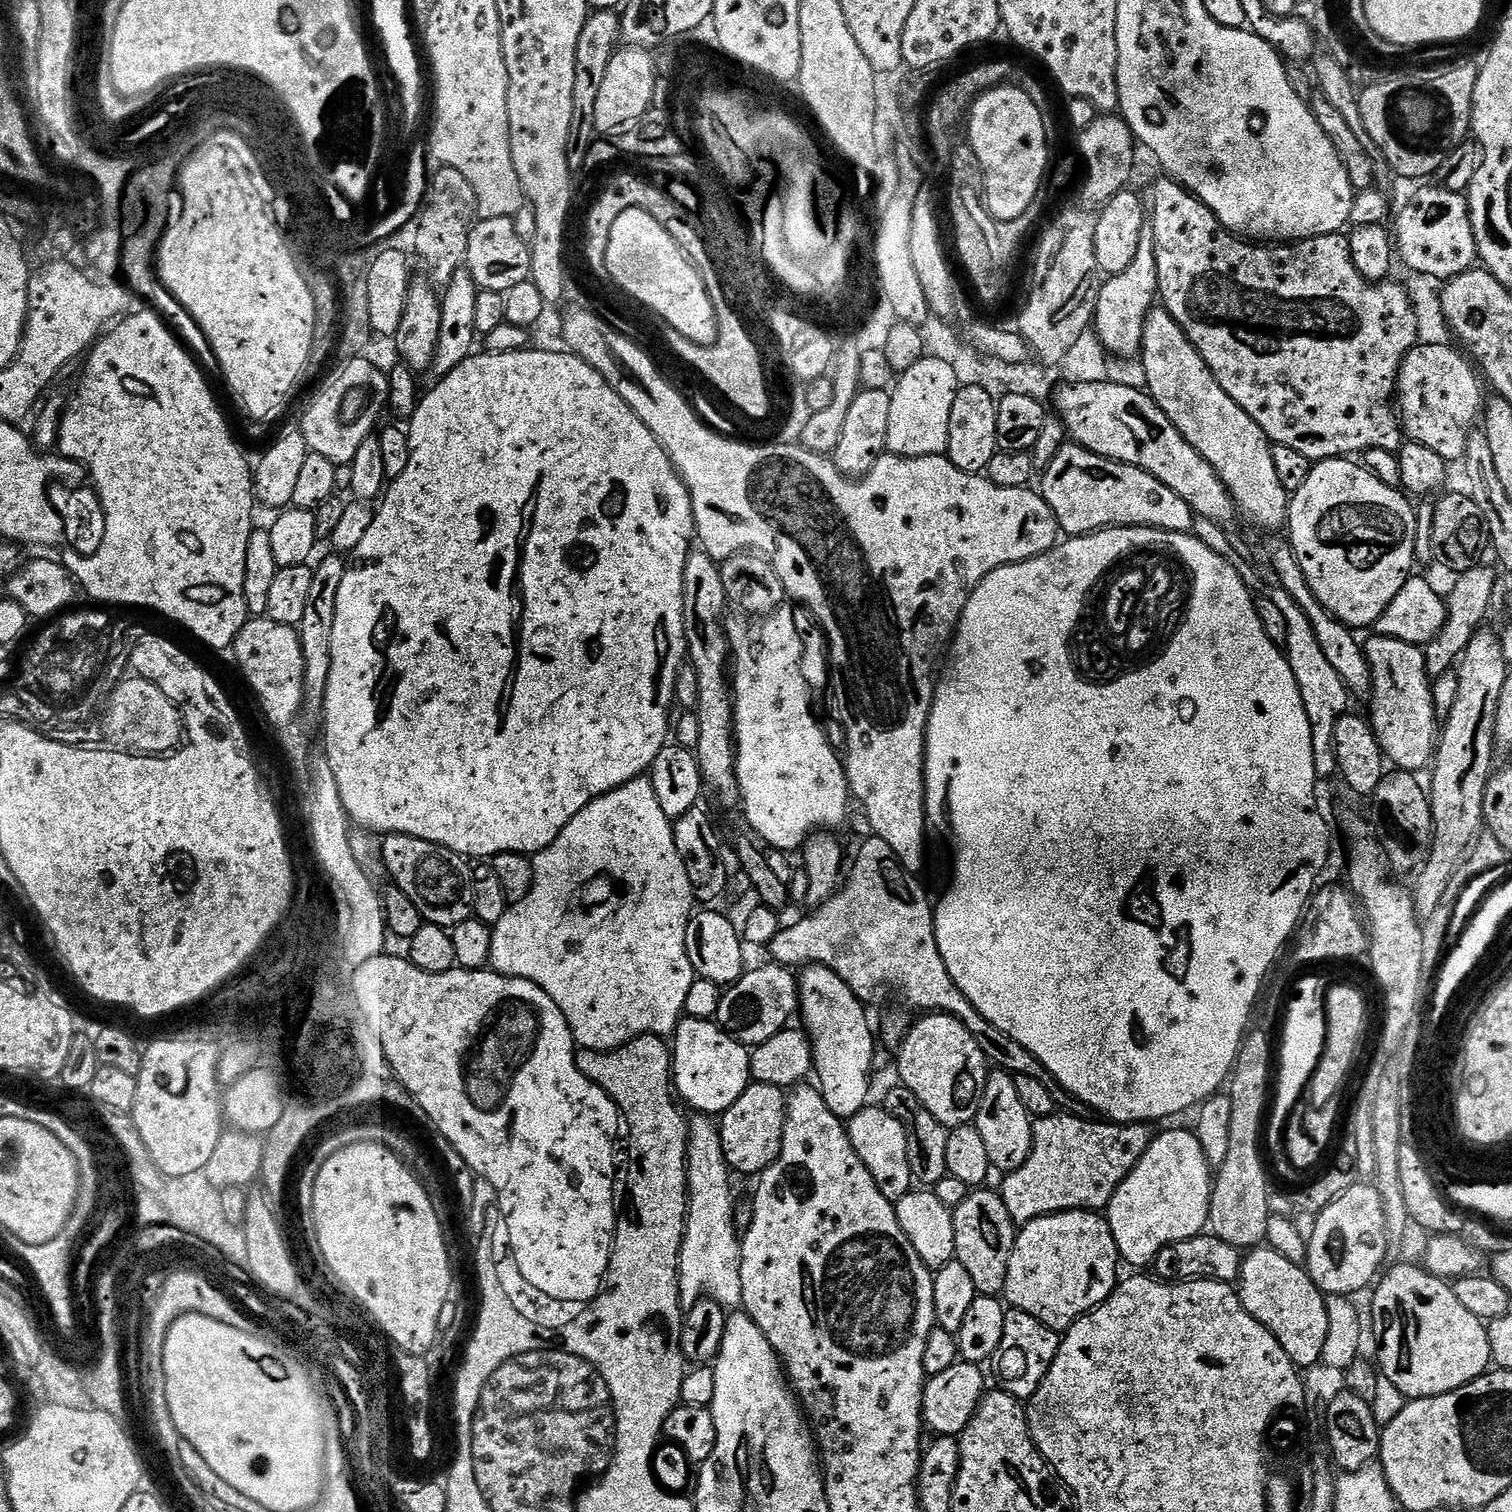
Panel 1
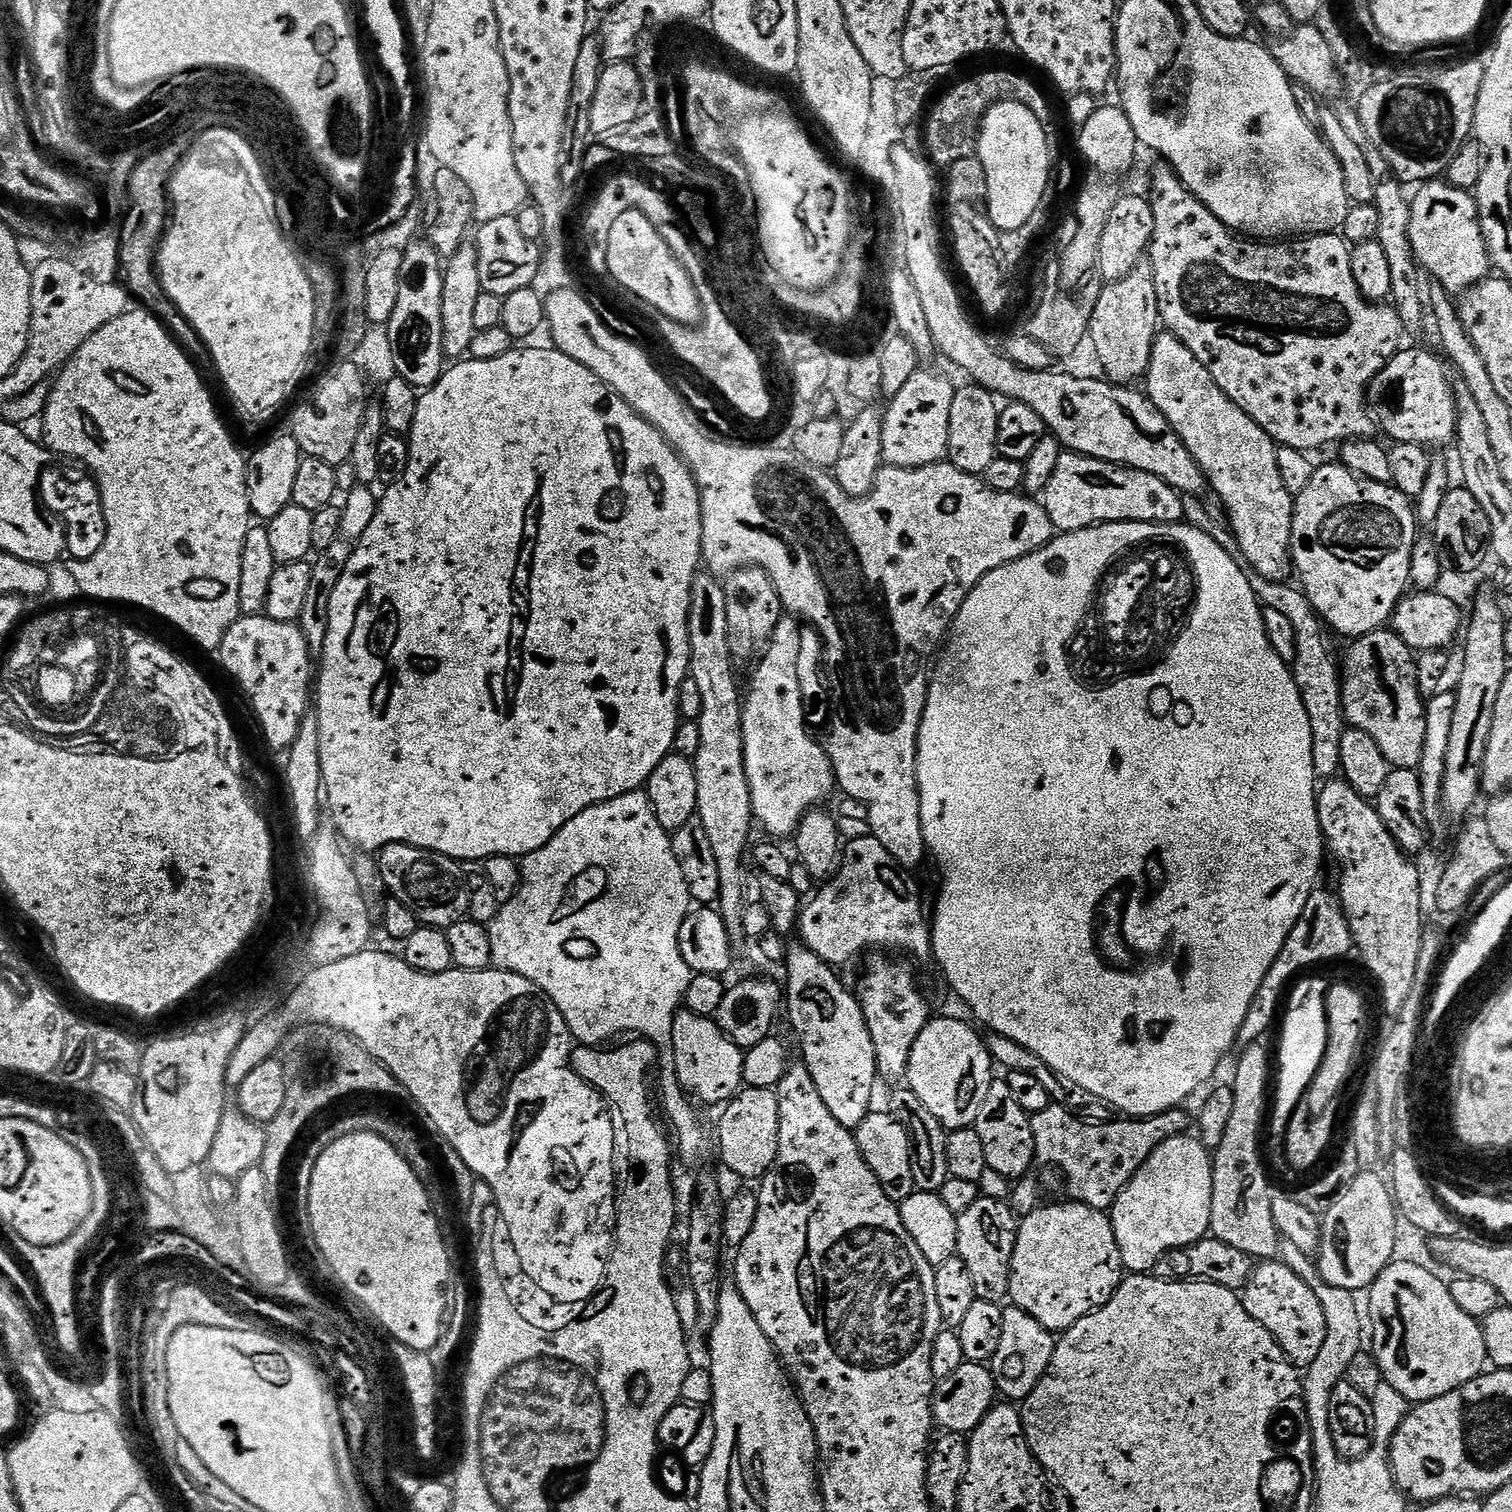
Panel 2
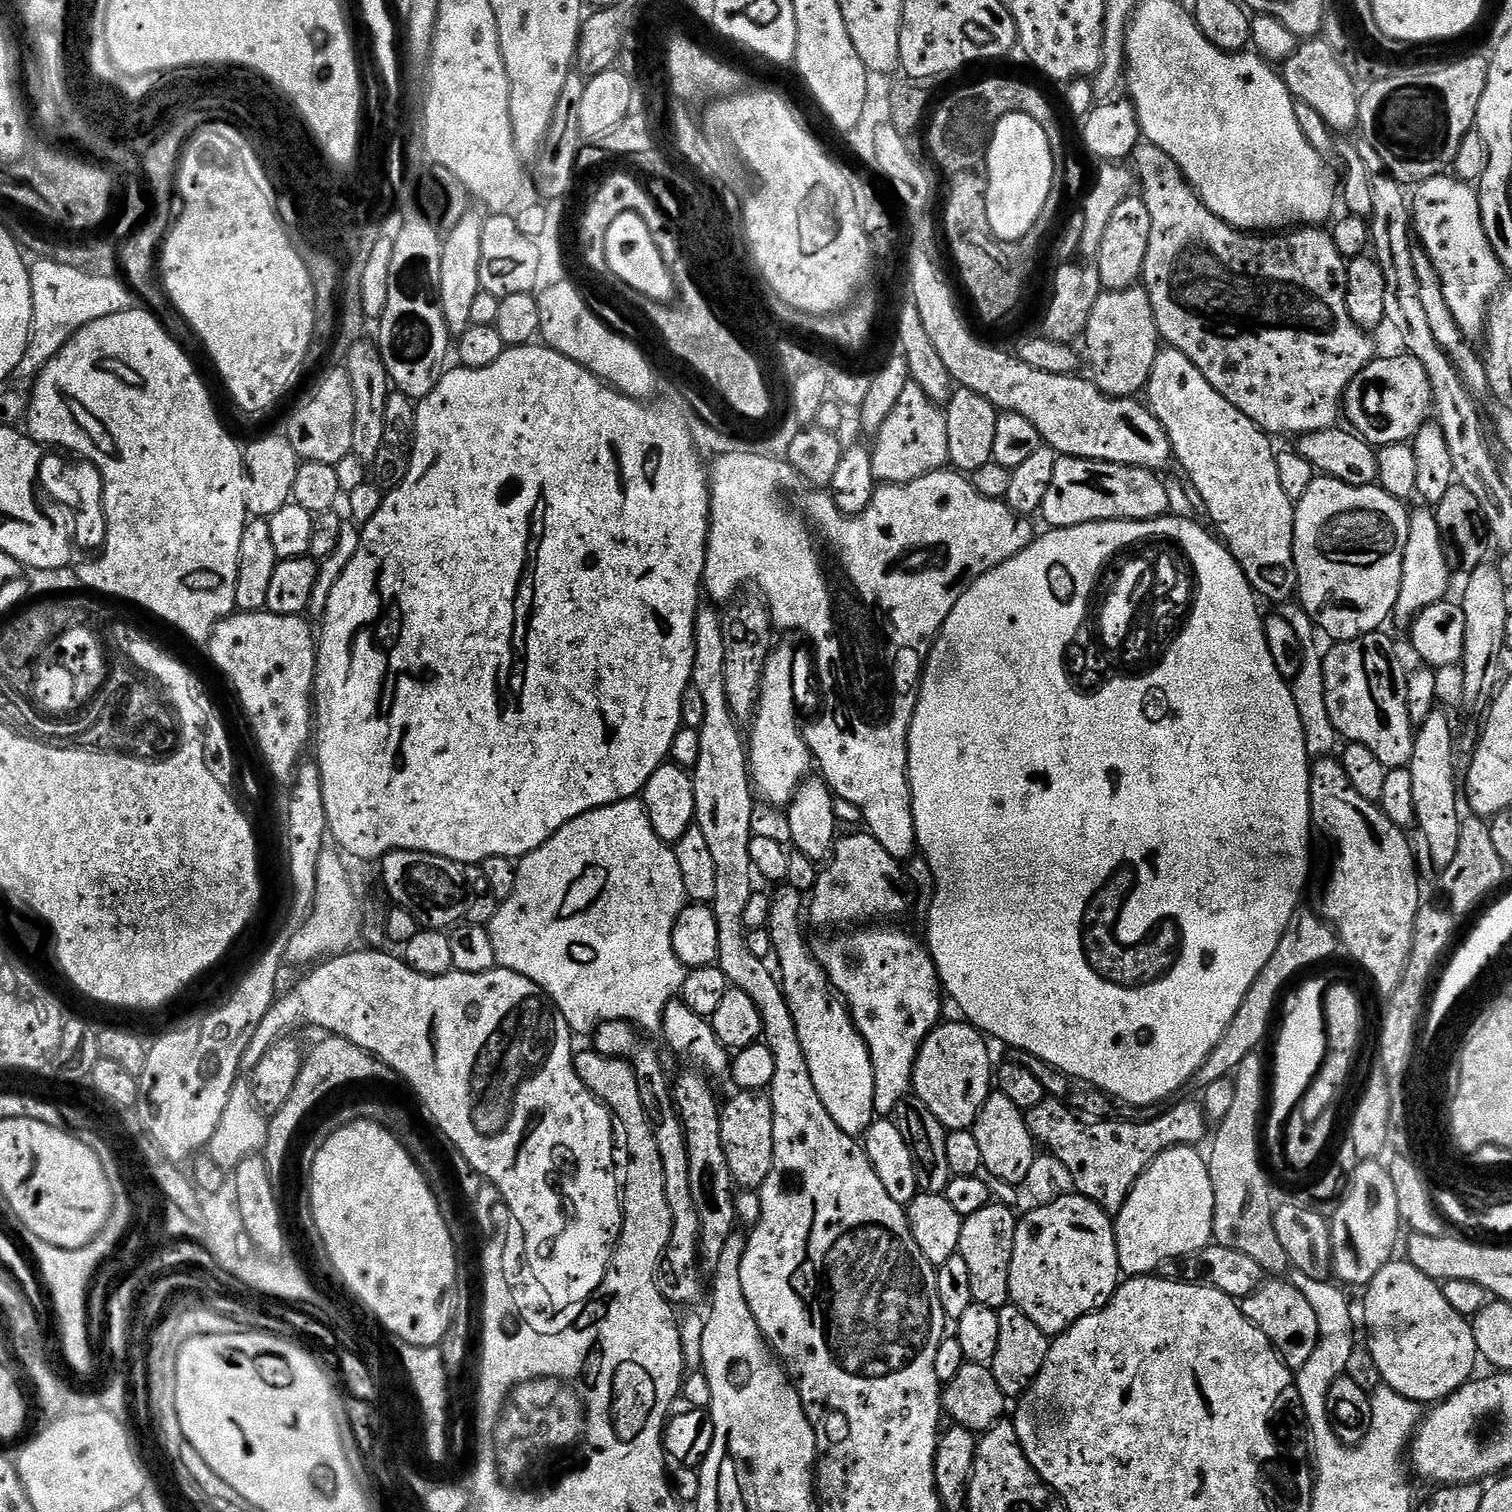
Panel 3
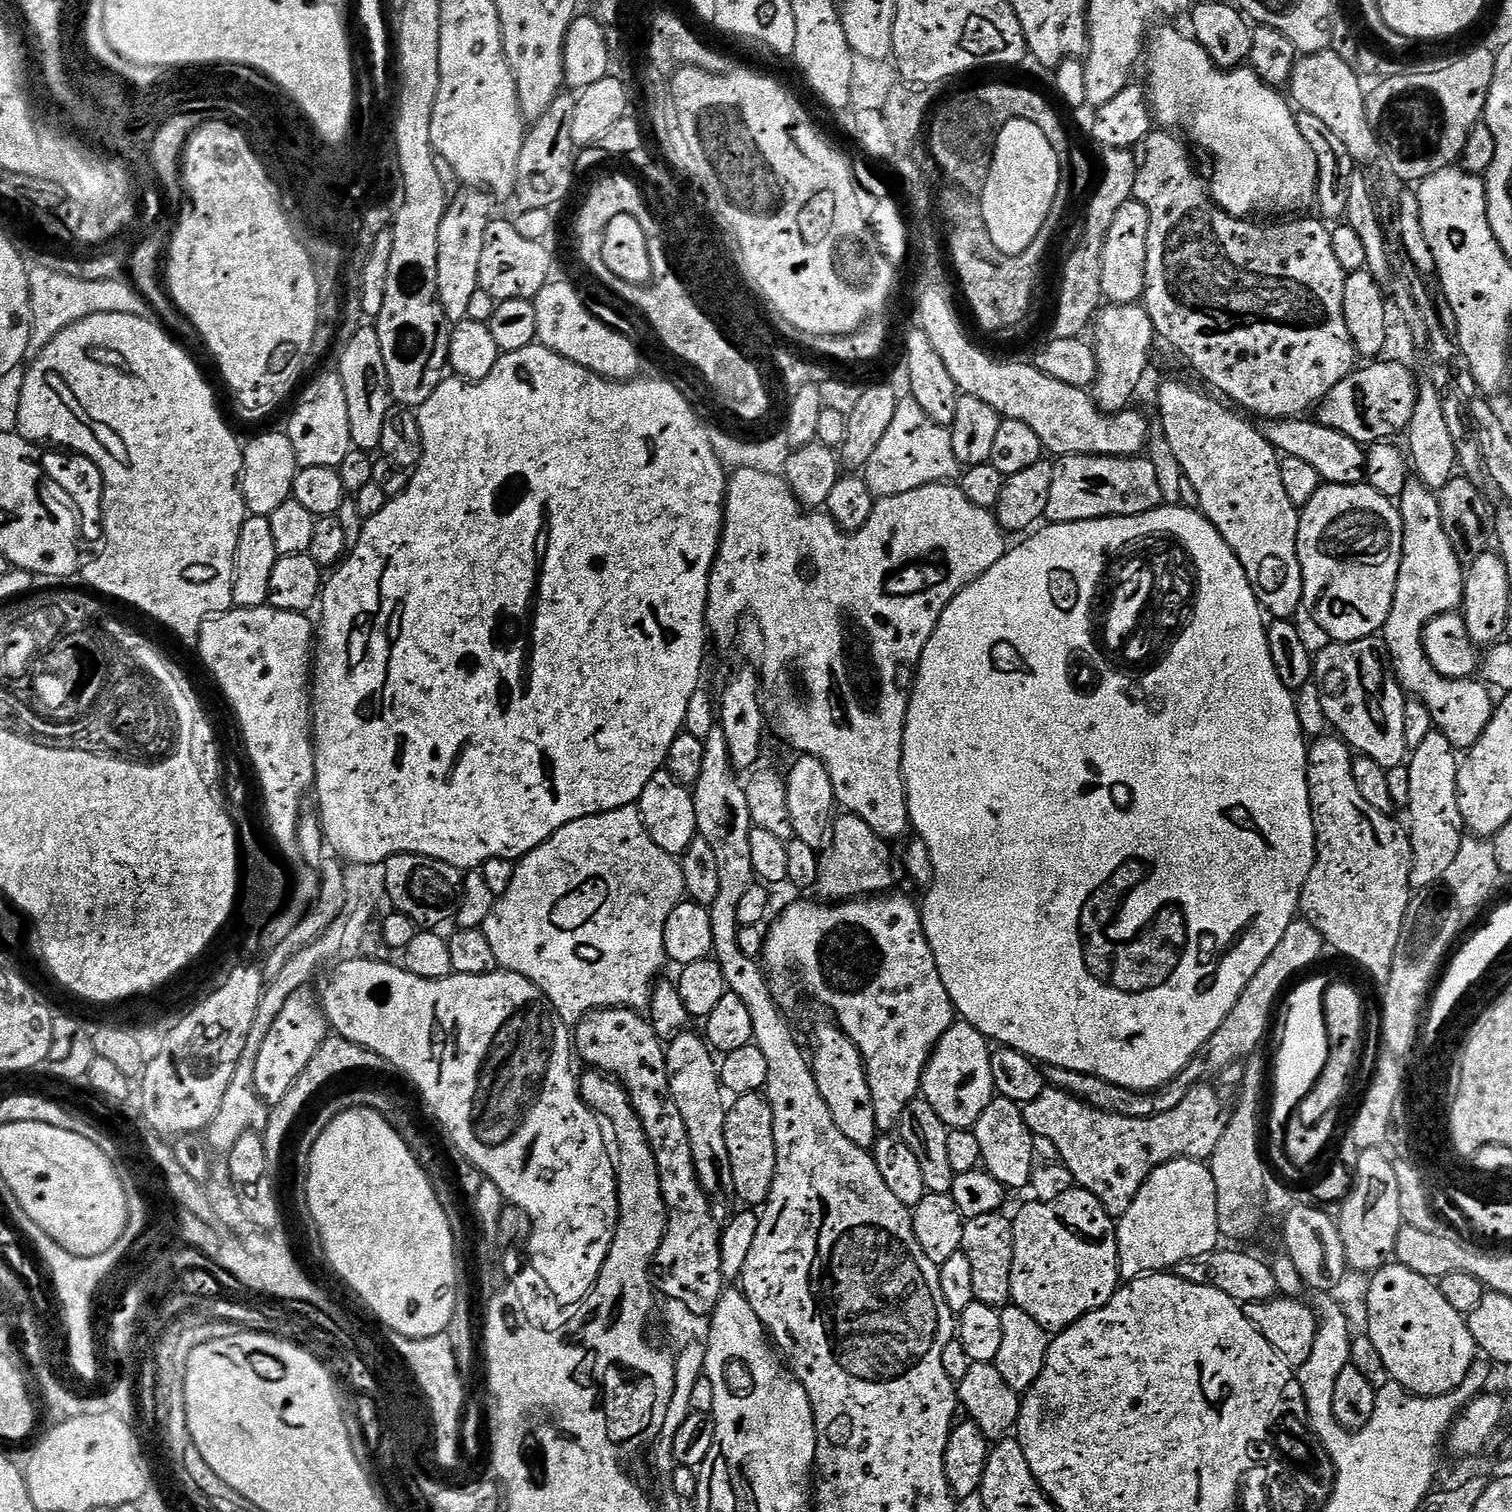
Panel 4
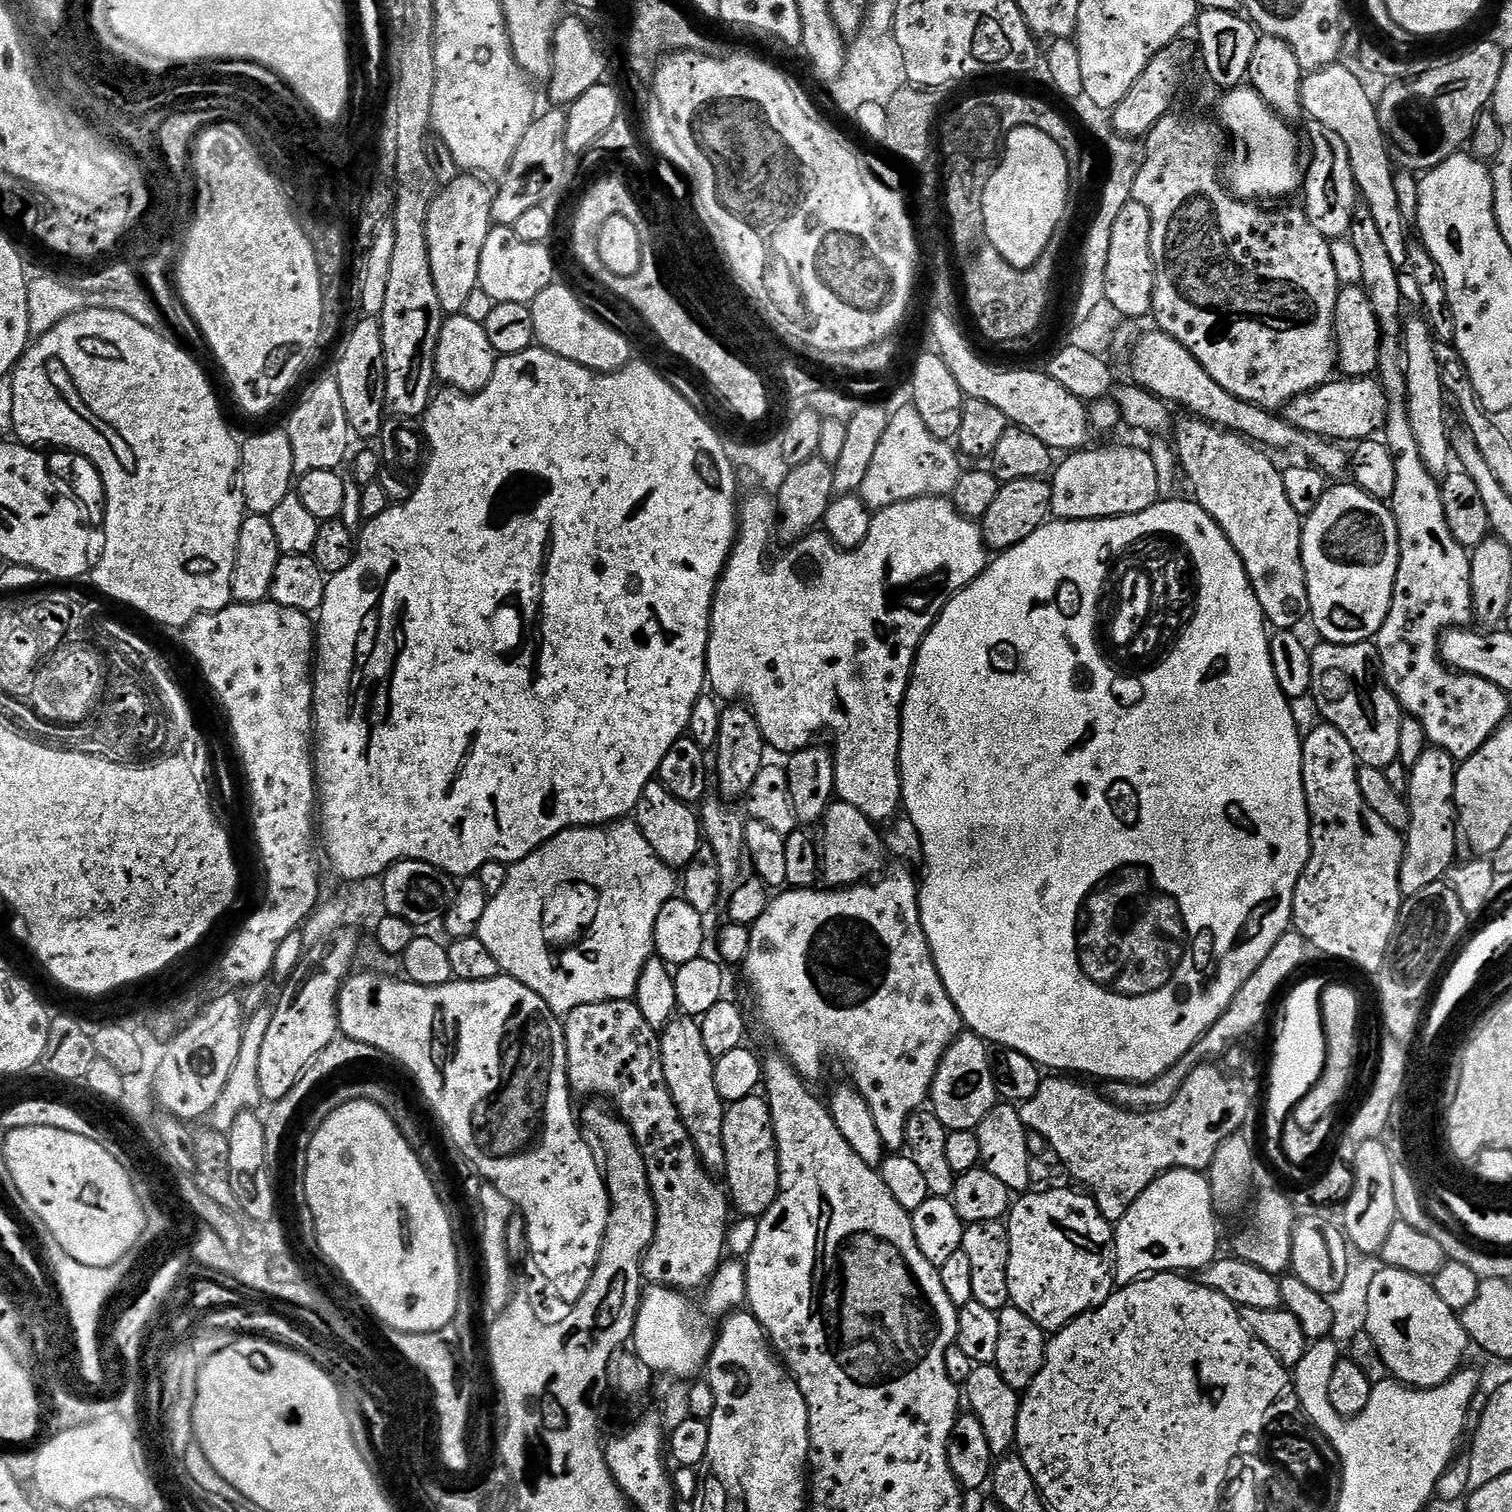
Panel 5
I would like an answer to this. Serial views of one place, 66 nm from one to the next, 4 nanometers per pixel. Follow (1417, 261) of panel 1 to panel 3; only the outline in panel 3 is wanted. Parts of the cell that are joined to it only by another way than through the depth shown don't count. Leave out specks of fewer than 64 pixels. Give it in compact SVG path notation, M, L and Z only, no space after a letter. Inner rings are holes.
M1441 174L1425 180L1415 192L1411 201L1415 235L1438 272L1446 306L1450 306L1450 314L1454 314L1454 322L1458 322L1462 334L1467 339L1473 342L1479 341L1479 336L1481 339L1486 332L1489 307L1505 287L1506 273L1504 263L1497 258L1492 243L1488 241L1480 213L1480 197L1477 189L1471 184L1465 184L1463 180L1457 180L1455 175Z

